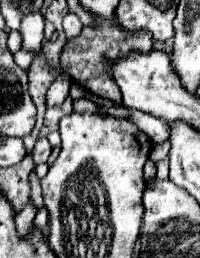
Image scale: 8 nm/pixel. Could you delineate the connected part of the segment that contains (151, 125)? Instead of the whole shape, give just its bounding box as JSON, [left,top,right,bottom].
[99,103,169,143]

